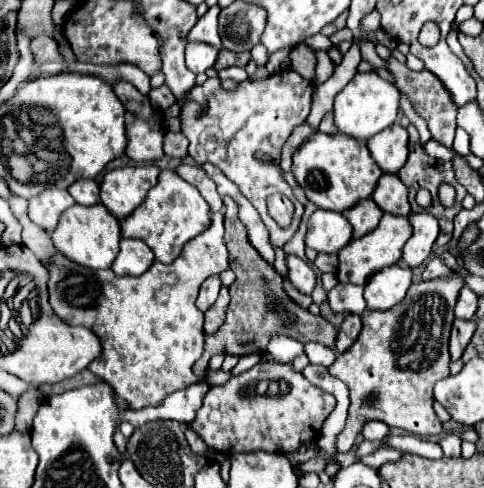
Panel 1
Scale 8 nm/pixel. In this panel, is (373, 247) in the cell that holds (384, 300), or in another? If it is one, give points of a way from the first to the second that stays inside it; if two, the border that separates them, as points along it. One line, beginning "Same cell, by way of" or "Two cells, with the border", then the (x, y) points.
Two cells, with the border (364, 286), (365, 283), (375, 273), (381, 271), (381, 269), (384, 269), (389, 265), (400, 263)

